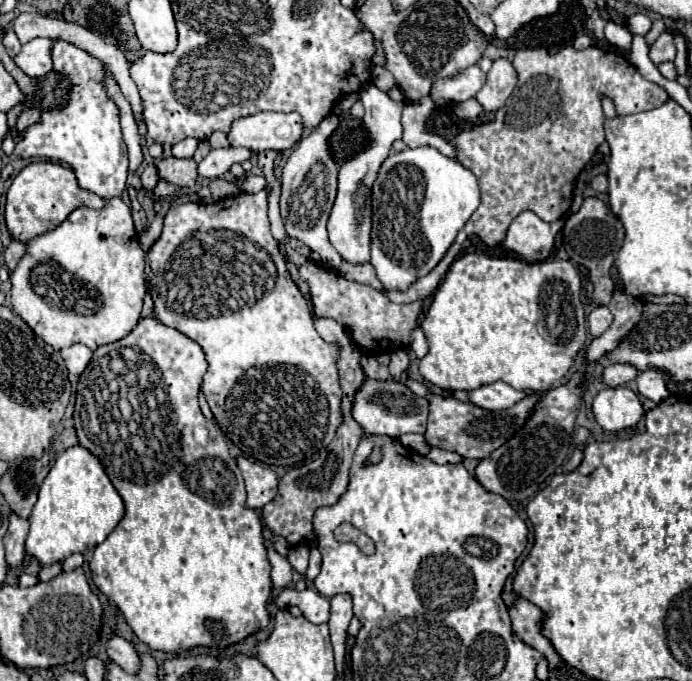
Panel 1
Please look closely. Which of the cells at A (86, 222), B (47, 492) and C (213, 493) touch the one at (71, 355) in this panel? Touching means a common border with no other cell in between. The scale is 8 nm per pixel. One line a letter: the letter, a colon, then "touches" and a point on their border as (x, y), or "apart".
A: touches (74, 343)
B: apart
C: touches (87, 364)

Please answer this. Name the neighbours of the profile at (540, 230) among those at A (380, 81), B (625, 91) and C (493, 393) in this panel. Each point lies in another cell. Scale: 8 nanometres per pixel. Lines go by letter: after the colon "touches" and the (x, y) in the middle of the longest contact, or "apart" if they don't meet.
A: apart
B: touches (531, 211)
C: apart

